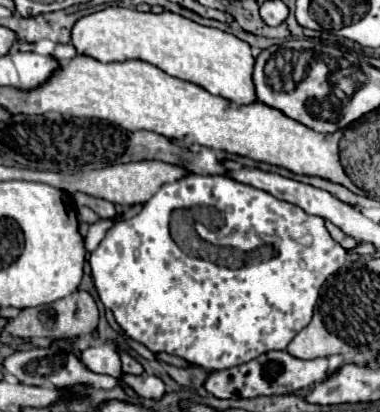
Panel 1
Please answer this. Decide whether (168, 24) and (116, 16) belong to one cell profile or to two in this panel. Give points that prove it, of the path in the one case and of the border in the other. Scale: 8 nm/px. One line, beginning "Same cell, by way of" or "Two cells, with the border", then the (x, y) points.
Same cell, by way of (142, 25)

